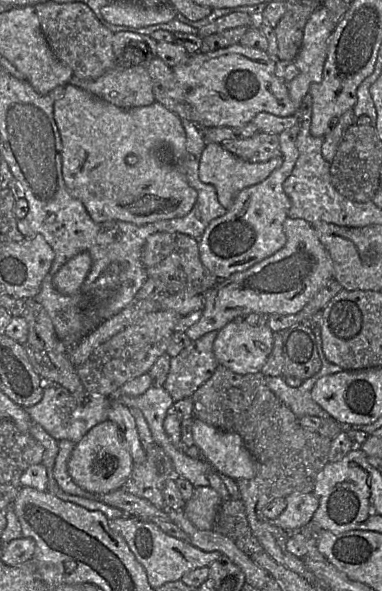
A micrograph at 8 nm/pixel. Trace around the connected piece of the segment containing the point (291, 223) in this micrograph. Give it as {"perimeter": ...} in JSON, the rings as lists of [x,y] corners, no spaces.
{"perimeter":[[[287,217],[283,223],[283,230],[287,240],[279,251],[244,271],[233,273],[228,278],[219,280],[215,286],[203,294],[204,306],[201,310],[201,317],[185,332],[191,340],[196,340],[211,331],[218,332],[227,323],[241,319],[251,313],[295,315],[322,287],[334,279],[331,257],[311,224],[303,219]]]}

